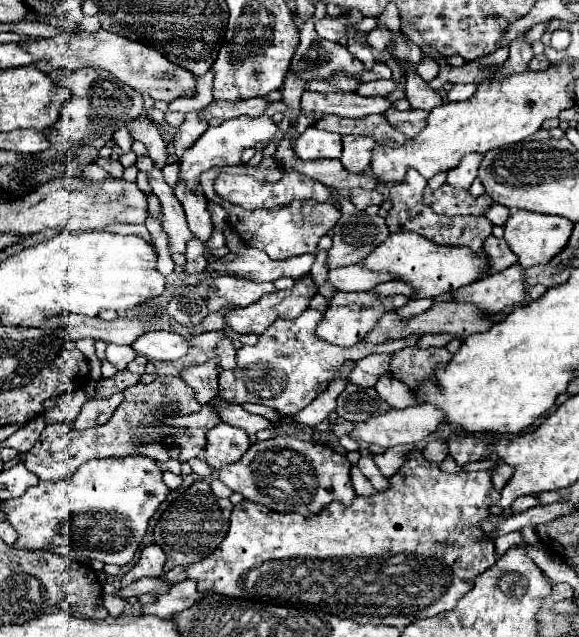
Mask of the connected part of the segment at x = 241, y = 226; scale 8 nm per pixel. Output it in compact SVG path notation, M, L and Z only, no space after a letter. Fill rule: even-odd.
M210 169L202 175L202 191L208 201L220 203L228 211L228 221L232 227L238 231L242 241L250 247L264 249L270 259L288 259L294 255L304 255L304 253L316 253L320 237L324 237L340 219L340 207L334 201L294 201L286 207L272 207L272 209L258 209L258 211L248 211L238 205L232 205L228 201L222 201L218 193L214 193L214 177L216 173Z

